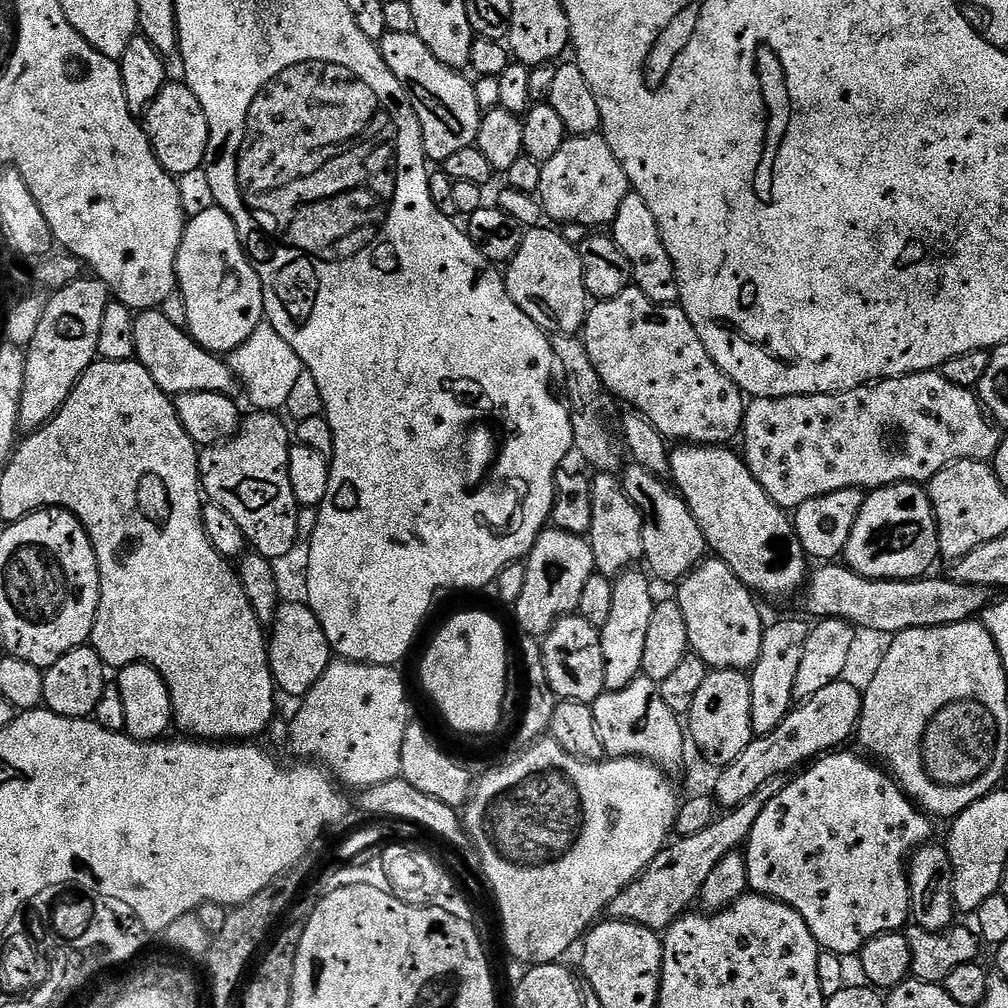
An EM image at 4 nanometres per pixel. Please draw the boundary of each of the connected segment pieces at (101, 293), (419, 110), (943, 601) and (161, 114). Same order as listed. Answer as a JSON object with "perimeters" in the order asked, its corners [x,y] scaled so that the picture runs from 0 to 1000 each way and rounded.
{"perimeters":[[[[80,276],[53,289],[46,299],[38,327],[24,351],[19,424],[28,431],[55,415],[56,408],[69,395],[79,372],[96,356],[97,327],[109,301],[109,291],[100,278]]],[[[385,32],[375,41],[375,47],[383,65],[387,65],[391,77],[395,77],[405,91],[405,100],[421,134],[422,156],[429,161],[438,161],[453,149],[469,146],[478,118],[469,80],[464,80],[459,70],[435,62],[412,32]]],[[[817,558],[800,579],[798,603],[809,613],[840,615],[850,624],[888,629],[904,623],[942,621],[971,612],[982,598],[981,584],[940,575],[864,575],[833,558]]],[[[182,81],[164,83],[157,97],[153,97],[147,110],[142,112],[141,122],[151,152],[169,174],[178,177],[181,173],[188,173],[188,169],[202,166],[204,145],[208,141],[208,125],[204,109],[200,109],[200,101],[192,97],[186,83]]]]}

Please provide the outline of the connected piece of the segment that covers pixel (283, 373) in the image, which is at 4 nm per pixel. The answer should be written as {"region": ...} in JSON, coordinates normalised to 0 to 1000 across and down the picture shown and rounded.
{"region":[[[260,319],[236,343],[232,348],[225,350],[224,358],[231,371],[233,371],[237,384],[242,384],[242,389],[246,392],[246,397],[251,402],[251,406],[260,409],[277,410],[277,405],[282,405],[286,401],[286,396],[294,389],[294,384],[298,381],[298,372],[303,372],[302,360],[288,347],[288,339],[272,327],[272,323],[265,319]]]}

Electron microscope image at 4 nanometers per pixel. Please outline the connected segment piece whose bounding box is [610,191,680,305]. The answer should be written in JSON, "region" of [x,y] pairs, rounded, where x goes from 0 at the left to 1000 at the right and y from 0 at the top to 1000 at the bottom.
{"region":[[[624,189],[623,194],[617,196],[617,204],[613,204],[613,212],[605,223],[605,233],[613,248],[621,252],[621,260],[625,260],[627,282],[650,302],[670,303],[674,299],[675,289],[665,252],[661,252],[661,244],[657,244],[653,220],[649,220],[645,204],[641,204],[641,200],[632,190]]]}

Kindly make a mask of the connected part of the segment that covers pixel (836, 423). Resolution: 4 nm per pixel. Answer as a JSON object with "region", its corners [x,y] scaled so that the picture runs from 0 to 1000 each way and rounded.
{"region":[[[926,367],[923,369],[909,369],[906,373],[890,373],[887,377],[875,377],[864,383],[848,385],[847,391],[837,389],[837,397],[829,395],[829,389],[822,393],[812,391],[811,393],[743,396],[738,406],[738,424],[736,426],[738,445],[736,445],[736,451],[744,470],[748,470],[748,474],[754,479],[756,486],[760,486],[763,494],[773,504],[789,506],[808,494],[827,490],[831,486],[839,486],[840,484],[868,486],[870,484],[880,484],[882,480],[920,478],[929,473],[935,465],[942,463],[943,460],[949,460],[952,456],[983,457],[992,444],[993,436],[993,426],[982,416],[976,402],[972,400],[971,392],[963,385],[946,383],[946,379],[939,377],[932,368]]]}

